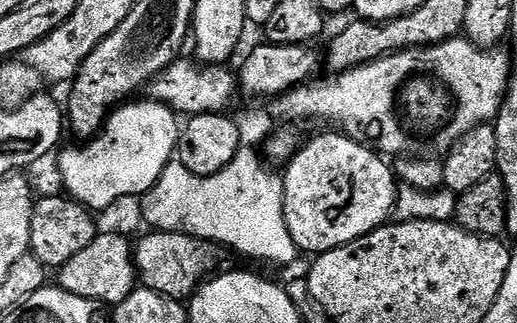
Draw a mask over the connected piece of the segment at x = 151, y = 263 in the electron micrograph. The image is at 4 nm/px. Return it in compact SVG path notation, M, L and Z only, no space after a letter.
M164 230L147 232L139 243L134 243L133 253L135 272L142 289L169 296L178 302L190 299L191 295L220 269L220 247L191 234L170 234Z

